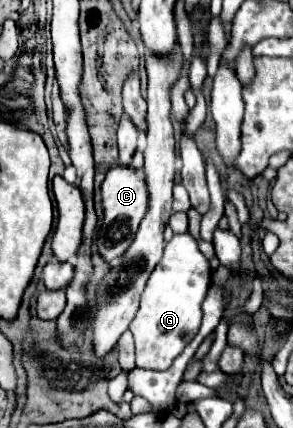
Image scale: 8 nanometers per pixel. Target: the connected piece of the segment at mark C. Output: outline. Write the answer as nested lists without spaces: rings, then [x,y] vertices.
[[[115,165],[107,171],[107,177],[101,185],[101,193],[103,193],[103,223],[99,227],[97,233],[97,247],[99,253],[103,255],[105,261],[113,261],[117,257],[121,257],[129,245],[133,243],[133,237],[139,229],[139,223],[143,221],[147,207],[149,207],[149,191],[147,191],[147,183],[145,183],[145,175],[133,167],[123,167],[123,165]]]

